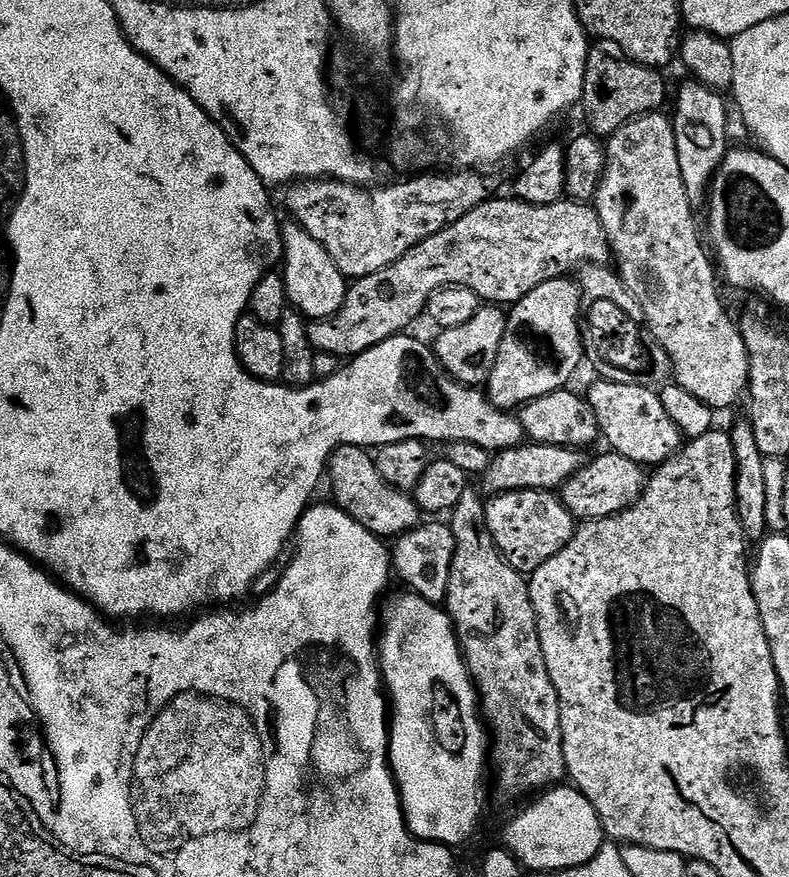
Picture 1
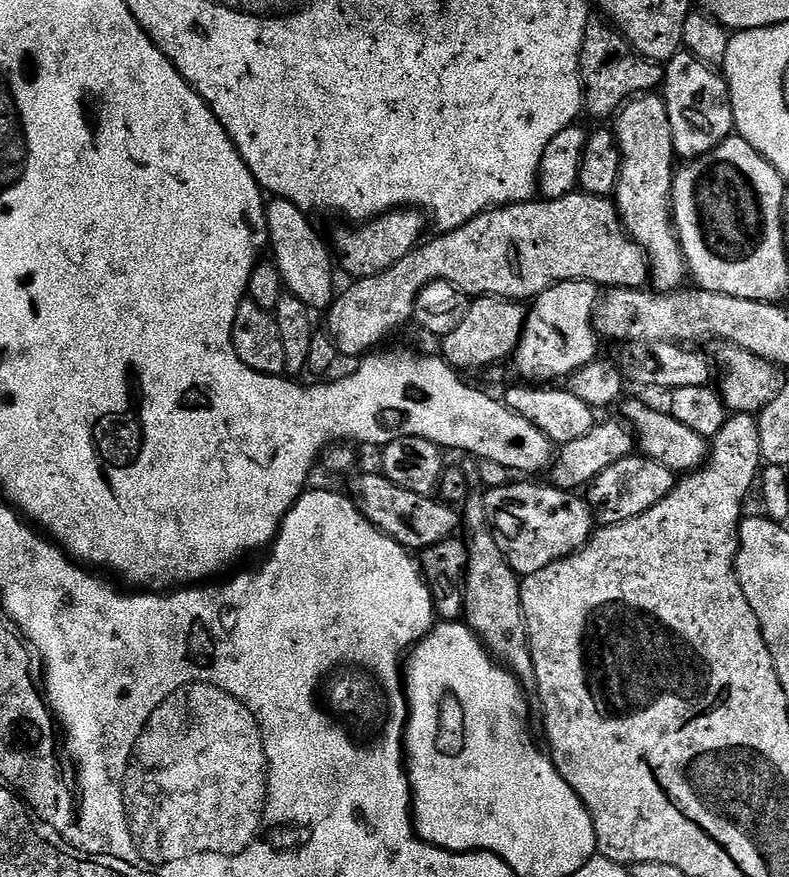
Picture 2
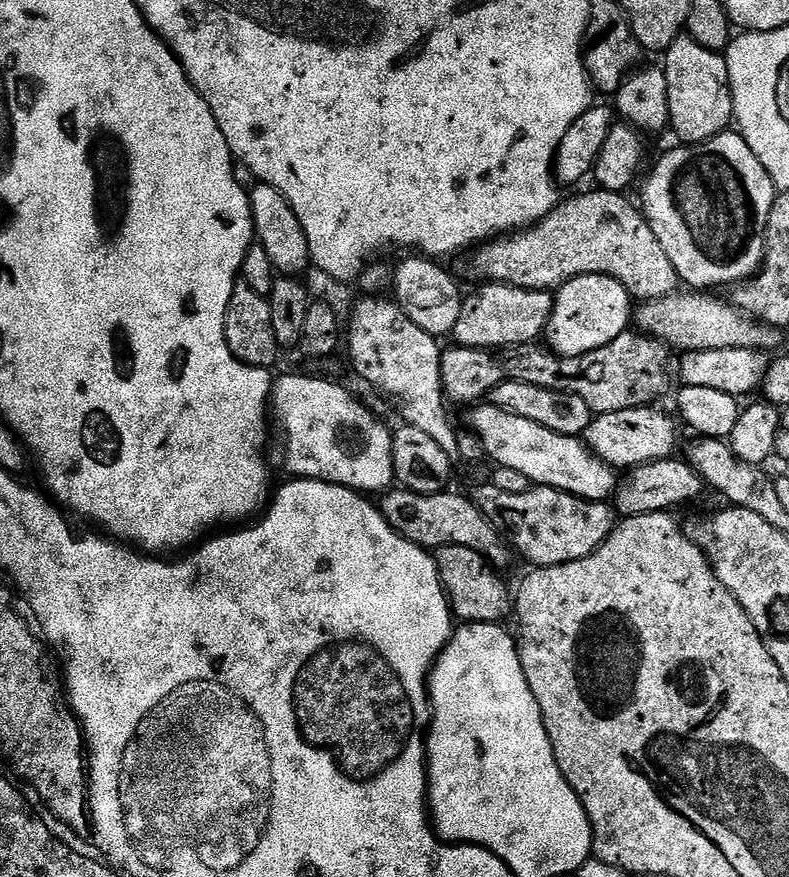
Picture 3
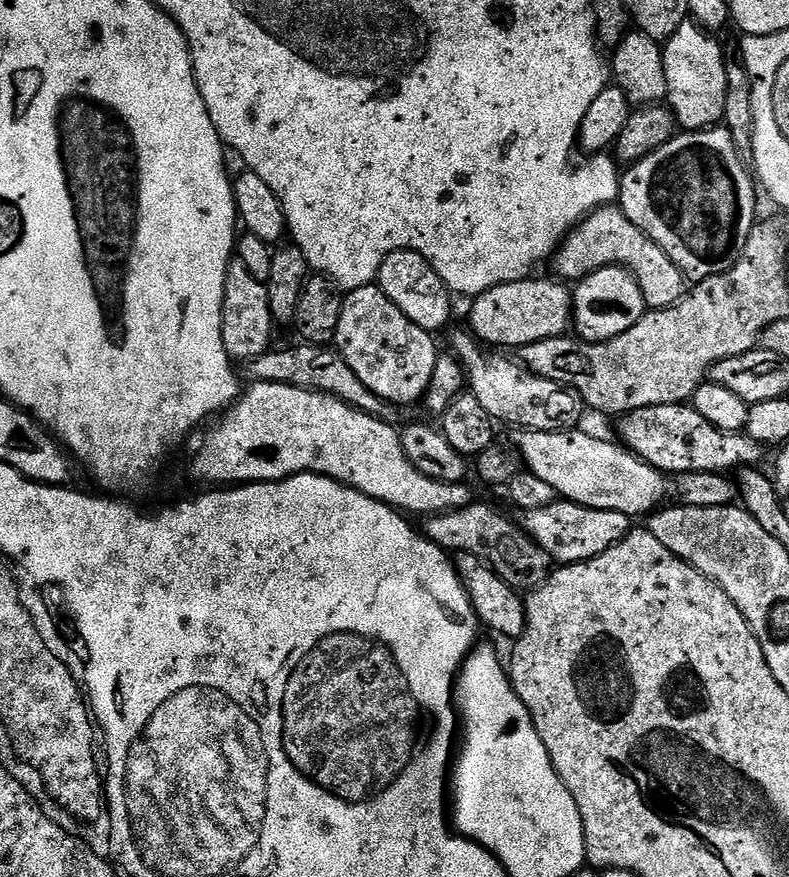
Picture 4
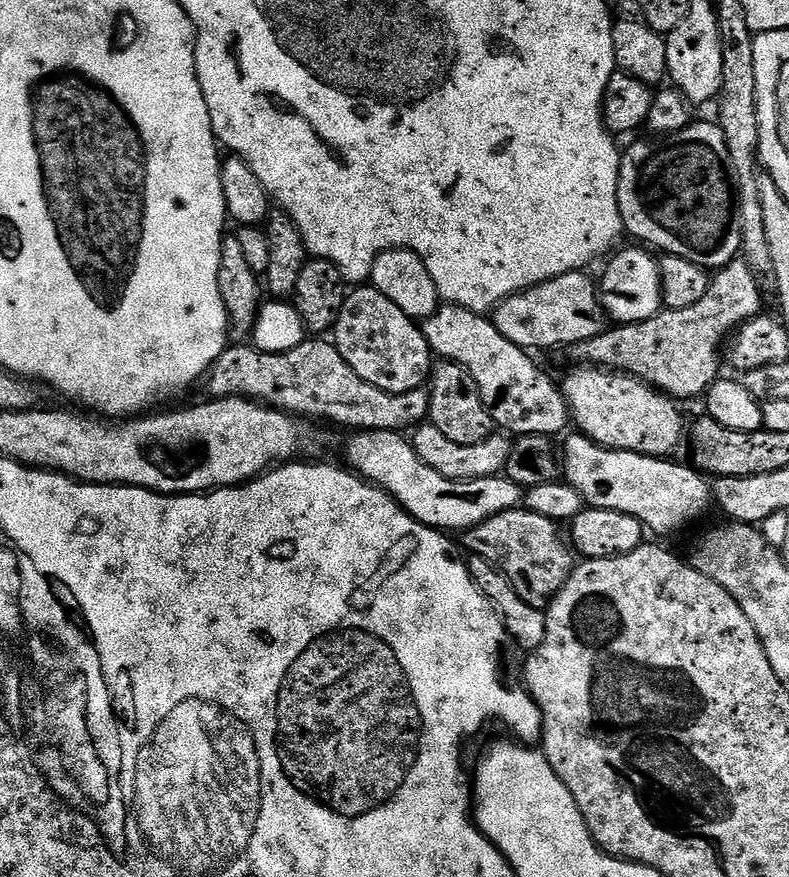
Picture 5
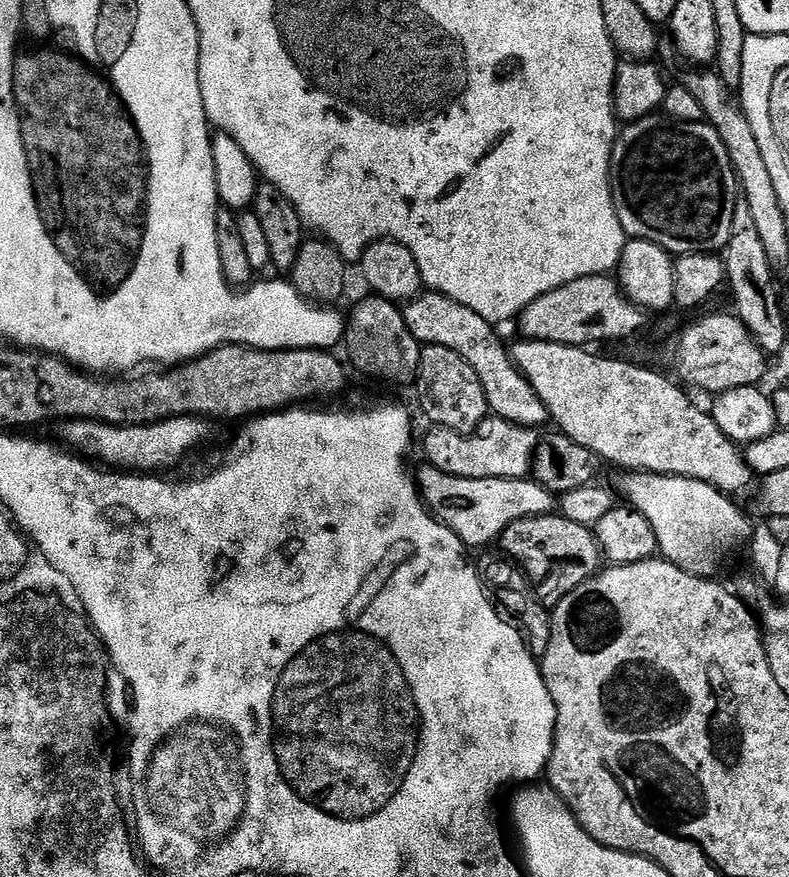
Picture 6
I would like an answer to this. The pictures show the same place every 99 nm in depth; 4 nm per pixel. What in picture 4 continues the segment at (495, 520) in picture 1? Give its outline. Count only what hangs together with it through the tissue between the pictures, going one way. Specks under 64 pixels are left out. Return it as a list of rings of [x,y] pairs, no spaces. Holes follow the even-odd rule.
[[[563,498],[552,501],[538,510],[526,514],[525,531],[534,539],[548,556],[559,565],[579,564],[592,560],[616,545],[630,531],[630,518],[618,511],[594,510]]]

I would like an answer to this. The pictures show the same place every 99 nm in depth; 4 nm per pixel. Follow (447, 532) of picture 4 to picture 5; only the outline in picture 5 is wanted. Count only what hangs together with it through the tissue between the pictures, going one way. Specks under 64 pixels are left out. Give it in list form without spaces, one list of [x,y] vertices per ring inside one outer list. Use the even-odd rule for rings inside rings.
[[[521,506],[467,529],[462,539],[471,555],[481,556],[490,562],[496,571],[511,582],[512,589],[518,598],[522,598],[522,602],[543,609],[550,597],[562,590],[574,567],[574,548],[566,539],[565,533],[560,533],[560,528],[557,521],[542,518],[542,514],[534,514],[529,508]]]

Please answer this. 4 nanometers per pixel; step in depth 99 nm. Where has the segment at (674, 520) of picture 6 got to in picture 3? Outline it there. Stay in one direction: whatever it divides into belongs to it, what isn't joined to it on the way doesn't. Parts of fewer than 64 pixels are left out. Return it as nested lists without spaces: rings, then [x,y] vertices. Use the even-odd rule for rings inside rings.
[[[481,402],[475,405],[471,412],[471,431],[480,440],[483,455],[489,456],[487,459],[493,465],[510,470],[519,470],[522,474],[526,474],[526,478],[532,480],[533,485],[556,488],[558,491],[568,492],[570,495],[578,496],[584,500],[604,502],[615,493],[618,483],[617,473],[604,460],[599,460],[597,456],[592,455],[583,439],[563,436],[554,430],[546,430],[546,426],[538,426],[538,422],[530,422],[530,418],[522,418],[518,414],[502,410],[491,402]]]

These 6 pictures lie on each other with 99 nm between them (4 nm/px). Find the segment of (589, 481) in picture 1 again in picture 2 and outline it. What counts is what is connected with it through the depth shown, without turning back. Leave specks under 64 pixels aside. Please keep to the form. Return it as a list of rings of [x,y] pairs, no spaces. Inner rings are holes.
[[[633,454],[622,458],[622,462],[606,466],[606,470],[602,470],[602,474],[598,474],[598,478],[594,478],[587,485],[586,501],[601,525],[626,522],[630,518],[638,518],[638,514],[646,514],[650,506],[658,506],[658,502],[662,502],[662,498],[670,494],[677,479],[677,473],[662,466],[662,462],[654,462],[648,456]]]

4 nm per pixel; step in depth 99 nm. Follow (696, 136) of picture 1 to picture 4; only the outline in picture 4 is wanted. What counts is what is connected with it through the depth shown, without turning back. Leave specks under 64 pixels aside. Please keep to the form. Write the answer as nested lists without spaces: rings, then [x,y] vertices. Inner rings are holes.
[[[686,22],[674,30],[669,40],[663,41],[664,69],[668,87],[667,107],[676,115],[681,129],[699,132],[719,125],[724,118],[726,106],[726,70],[729,61],[724,60],[717,37],[704,31],[695,22]]]

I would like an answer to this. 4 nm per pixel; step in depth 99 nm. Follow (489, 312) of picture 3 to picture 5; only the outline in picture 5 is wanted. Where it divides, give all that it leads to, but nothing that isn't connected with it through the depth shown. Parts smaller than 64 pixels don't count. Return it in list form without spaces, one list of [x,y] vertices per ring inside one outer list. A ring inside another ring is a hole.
[[[587,271],[567,272],[553,280],[547,280],[541,284],[536,284],[524,292],[516,292],[513,296],[508,296],[496,305],[491,313],[490,319],[495,324],[496,329],[502,334],[502,338],[510,338],[514,346],[525,350],[532,348],[564,348],[567,349],[573,344],[581,344],[584,340],[594,338],[599,332],[605,331],[606,313],[602,303],[601,293],[598,291],[598,284],[588,277]]]

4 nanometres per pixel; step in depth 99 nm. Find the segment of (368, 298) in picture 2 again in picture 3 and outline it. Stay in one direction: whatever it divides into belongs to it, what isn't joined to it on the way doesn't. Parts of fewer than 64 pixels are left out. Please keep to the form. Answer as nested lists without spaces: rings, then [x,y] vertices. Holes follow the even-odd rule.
[[[594,190],[561,201],[531,228],[481,245],[473,253],[471,272],[482,282],[551,292],[576,276],[598,274],[622,282],[636,302],[666,298],[677,291],[680,275],[666,258],[662,242],[654,238],[643,211],[623,193]]]

